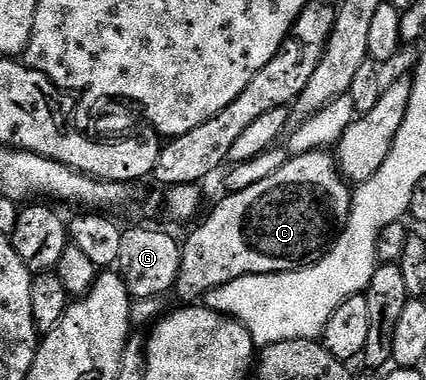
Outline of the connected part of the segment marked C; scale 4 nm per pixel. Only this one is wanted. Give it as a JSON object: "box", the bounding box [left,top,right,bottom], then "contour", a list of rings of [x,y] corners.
{"box":[175,149,353,304],"contour":[[[328,149],[292,155],[279,172],[267,176],[267,180],[259,180],[259,184],[251,184],[251,188],[243,188],[243,192],[225,196],[209,215],[204,215],[206,218],[202,226],[192,227],[194,230],[190,232],[189,239],[184,239],[181,248],[175,294],[182,298],[182,303],[189,304],[210,290],[243,276],[282,274],[311,266],[329,251],[341,235],[352,207],[353,190],[338,170],[336,157]]]}

